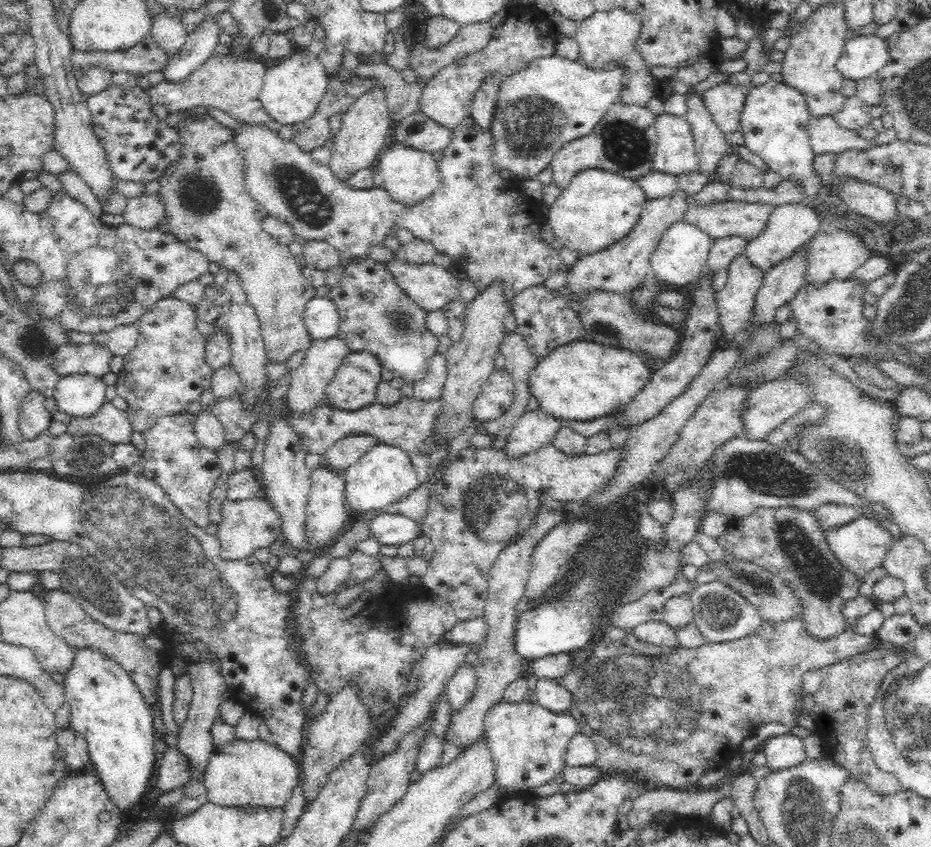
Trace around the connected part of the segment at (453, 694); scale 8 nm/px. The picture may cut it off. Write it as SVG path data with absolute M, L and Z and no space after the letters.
M468 663L462 664L458 672L452 676L445 686L445 692L450 707L450 716L460 712L474 696L477 685L477 673Z

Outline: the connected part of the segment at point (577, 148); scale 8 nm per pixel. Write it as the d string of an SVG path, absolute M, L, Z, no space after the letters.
M616 102L608 108L603 120L592 130L591 134L568 142L553 158L549 167L552 168L553 183L561 190L568 187L572 178L581 171L595 168L603 169L613 174L638 181L642 176L653 170L653 159L657 150L657 129L655 119L657 117L647 110L646 106L638 107L626 105L623 102Z

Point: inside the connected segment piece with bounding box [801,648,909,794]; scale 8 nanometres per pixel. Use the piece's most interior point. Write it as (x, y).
(839, 707)

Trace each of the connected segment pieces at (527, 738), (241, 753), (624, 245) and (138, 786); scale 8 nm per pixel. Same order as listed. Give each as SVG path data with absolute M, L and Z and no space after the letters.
M502 700L486 713L484 733L497 764L495 787L507 786L520 792L556 778L565 764L568 744L582 731L570 709L555 712L529 700L519 703Z
M236 739L216 747L208 758L208 766L201 778L207 799L223 807L279 806L283 808L292 790L300 784L300 770L288 753L261 739Z
M679 190L673 196L654 198L647 201L634 228L622 238L608 246L601 252L590 254L578 259L569 270L567 288L577 294L584 294L588 290L607 290L608 292L626 293L636 286L640 286L644 280L650 280L655 276L651 264L651 257L658 247L658 242L668 226L682 221L691 202L684 190Z
M76 648L74 661L65 674L63 687L71 712L69 725L84 736L99 779L112 802L125 813L143 797L155 772L151 707L128 672L95 648Z

